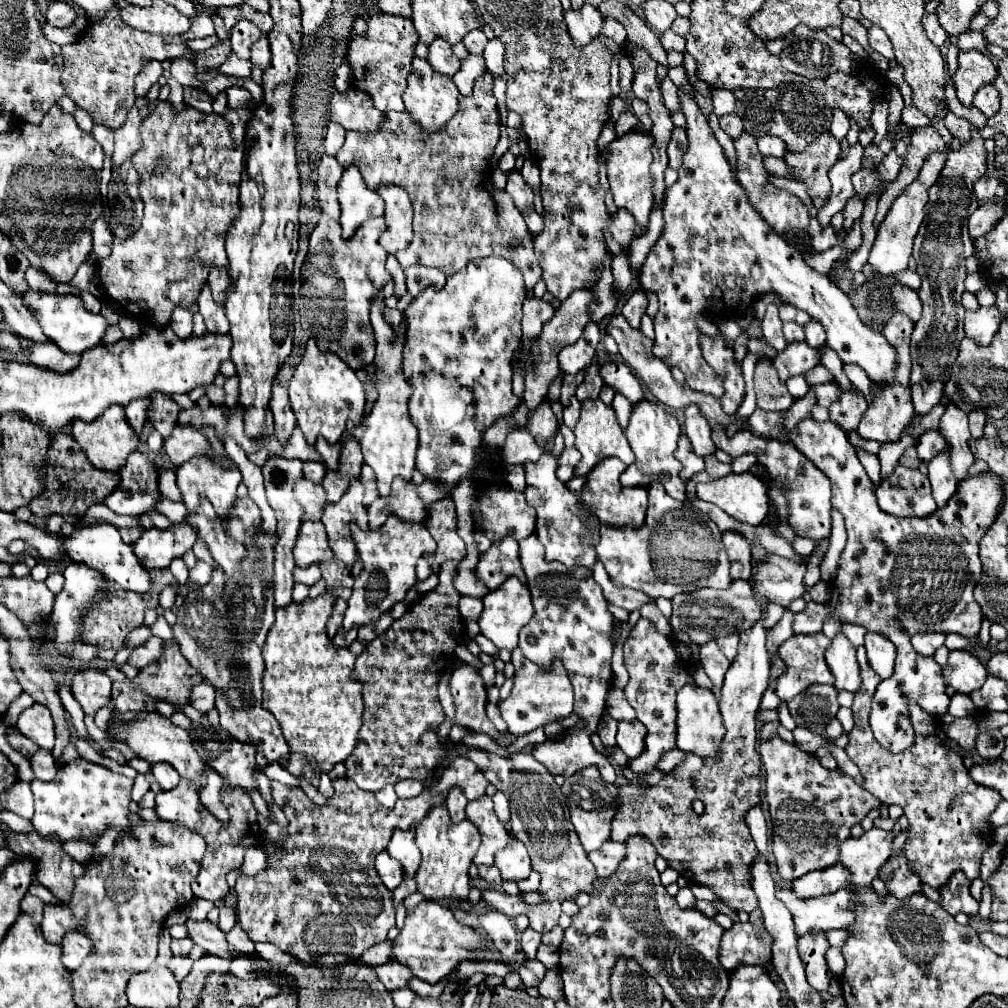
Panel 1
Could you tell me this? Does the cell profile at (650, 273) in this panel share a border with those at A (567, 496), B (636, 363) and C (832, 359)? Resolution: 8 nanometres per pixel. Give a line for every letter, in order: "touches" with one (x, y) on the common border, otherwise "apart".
A: apart
B: touches (702, 392)
C: touches (836, 352)

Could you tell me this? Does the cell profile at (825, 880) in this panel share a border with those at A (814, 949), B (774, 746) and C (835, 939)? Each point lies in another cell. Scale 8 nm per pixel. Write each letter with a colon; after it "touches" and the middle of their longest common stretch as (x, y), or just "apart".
A: apart
B: touches (815, 870)
C: apart

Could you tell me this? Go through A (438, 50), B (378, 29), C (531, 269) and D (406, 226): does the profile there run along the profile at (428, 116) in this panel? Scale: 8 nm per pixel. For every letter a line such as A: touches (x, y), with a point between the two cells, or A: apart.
A: touches (437, 71)
B: touches (406, 84)
C: touches (446, 122)
D: apart

